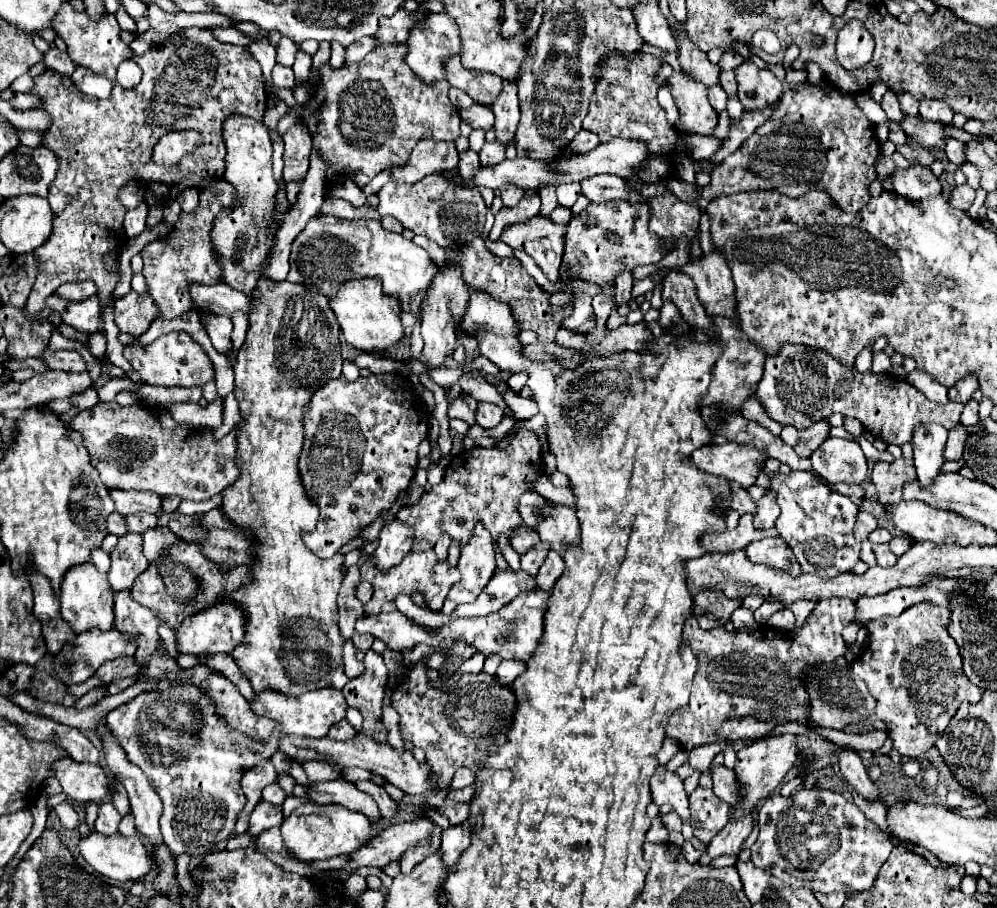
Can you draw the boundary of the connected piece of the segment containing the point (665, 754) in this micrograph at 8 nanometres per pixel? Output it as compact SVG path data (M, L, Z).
M666 738L662 750L658 752L658 760L660 760L662 764L666 764L678 750L680 750L680 744L676 744L676 740L672 740L672 738Z

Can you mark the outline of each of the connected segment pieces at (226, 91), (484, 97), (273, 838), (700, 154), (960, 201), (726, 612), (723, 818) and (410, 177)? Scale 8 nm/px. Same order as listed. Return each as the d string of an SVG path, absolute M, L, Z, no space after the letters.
M64 2L60 6L60 10L56 12L56 16L52 18L52 30L60 38L64 38L64 42L68 46L68 54L76 64L90 68L96 74L108 76L114 84L114 90L108 100L98 100L98 98L82 94L68 76L58 74L54 70L48 70L42 76L34 78L32 92L36 92L42 98L42 108L52 116L52 128L46 134L42 134L44 146L56 154L60 168L58 168L58 174L56 174L54 182L50 184L50 192L48 192L48 202L50 202L50 208L54 214L52 236L40 248L36 248L32 252L32 256L38 262L38 276L36 276L36 282L34 282L28 302L26 302L32 318L40 314L46 298L50 294L54 294L54 290L58 290L58 286L72 282L72 280L96 282L102 308L106 308L106 304L112 300L112 290L116 288L118 276L104 268L102 256L108 250L116 250L124 242L122 220L124 220L126 208L118 202L118 190L124 184L136 182L144 176L144 172L148 170L148 164L152 160L152 150L164 134L180 132L180 130L196 130L206 138L206 142L194 150L194 158L198 158L198 160L186 160L180 166L184 170L184 174L190 174L190 176L180 176L180 182L174 182L170 176L162 176L162 178L154 176L152 178L154 182L182 184L186 180L186 186L192 186L192 176L200 176L200 180L204 180L206 176L212 176L218 180L224 174L224 156L226 156L226 144L222 138L224 120L232 114L248 116L256 121L262 120L264 112L266 112L266 104L268 104L260 64L250 56L248 50L234 46L234 44L218 42L214 38L212 30L208 30L208 28L188 28L186 32L182 33L179 41L150 48L142 56L130 56L130 60L134 60L142 68L142 80L132 90L126 90L126 88L118 86L118 82L116 82L116 34L112 32L112 16L110 14L104 14L104 20L100 20L100 24L92 24L92 20L88 20L84 16L84 12L76 12L68 2Z
M450 56L444 62L444 72L446 72L446 82L454 88L464 90L476 104L492 104L496 96L500 94L500 84L502 78L496 74L488 72L472 72L466 70L460 64L458 56Z
M273 827L268 831L264 831L259 835L256 840L257 848L262 853L267 853L268 851L280 854L286 859L295 860L295 858L284 848L282 842L282 836L280 832L280 827Z
M698 134L688 136L688 150L690 150L690 156L694 160L708 158L708 156L716 154L720 144L722 144L722 140L714 138L714 136L698 136Z
M962 184L962 186L956 186L952 190L952 196L950 196L950 206L958 208L958 210L968 210L970 204L974 202L976 198L976 192L968 186L968 184Z
M708 588L708 592L710 596L706 596L706 590L694 596L694 610L692 610L692 614L698 620L698 626L704 630L724 626L730 620L732 612L742 606L740 598L720 596L720 592L712 588Z
M698 786L690 794L690 824L694 828L694 836L704 844L712 840L724 828L730 818L730 806L722 802L712 790Z
M420 138L418 146L412 150L410 160L412 160L412 164L408 164L408 168L380 172L380 176L372 178L362 188L362 192L366 196L372 196L390 180L414 184L428 174L454 170L458 166L458 150L456 150L454 142L438 142L434 138Z

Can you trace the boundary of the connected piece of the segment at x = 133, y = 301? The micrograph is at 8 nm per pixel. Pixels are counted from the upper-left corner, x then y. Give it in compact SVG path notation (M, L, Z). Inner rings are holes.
M128 292L124 298L116 300L114 314L116 314L116 326L120 328L120 332L140 336L160 316L160 308L152 300L152 296Z

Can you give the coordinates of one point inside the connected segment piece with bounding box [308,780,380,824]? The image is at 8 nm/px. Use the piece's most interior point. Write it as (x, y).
(338, 792)

